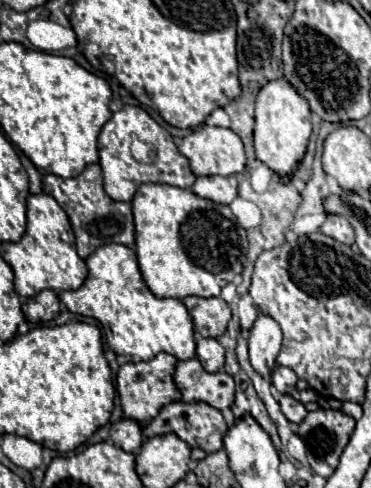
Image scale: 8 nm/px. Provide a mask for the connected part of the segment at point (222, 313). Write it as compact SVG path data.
M184 297L182 303L186 305L186 309L190 309L196 333L200 333L202 337L216 337L216 339L224 335L232 313L222 297L210 297L210 299Z

